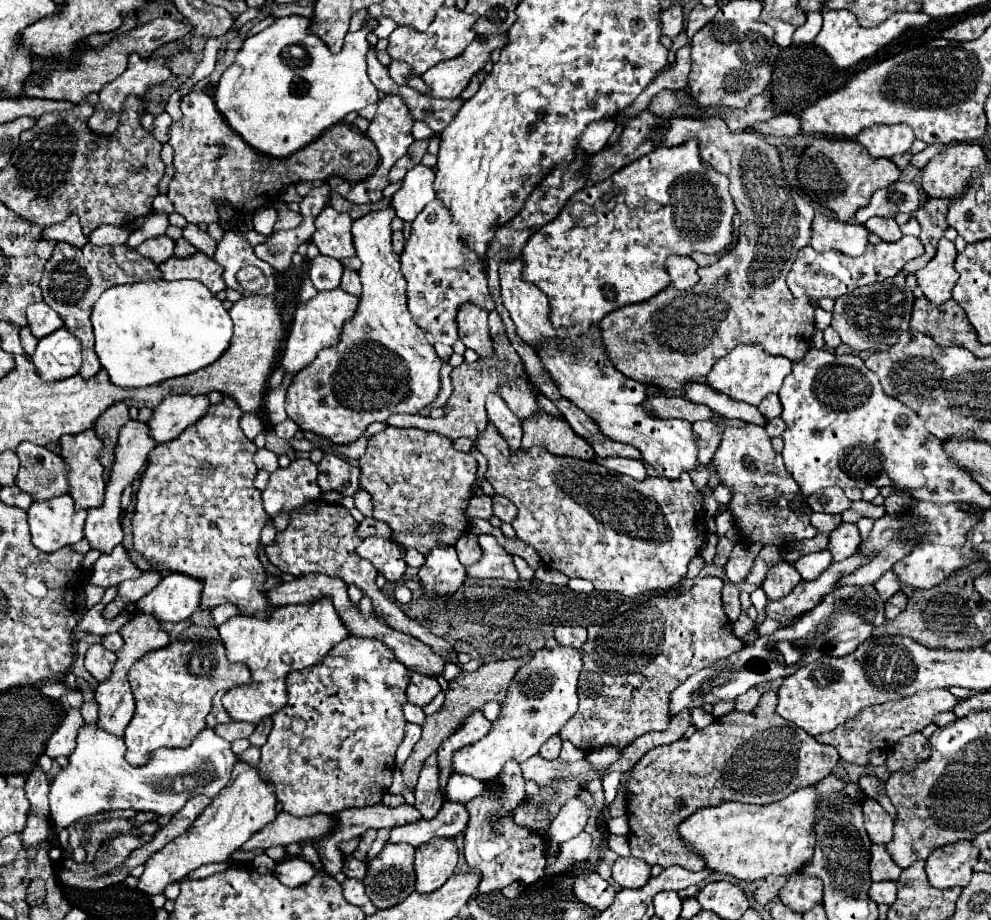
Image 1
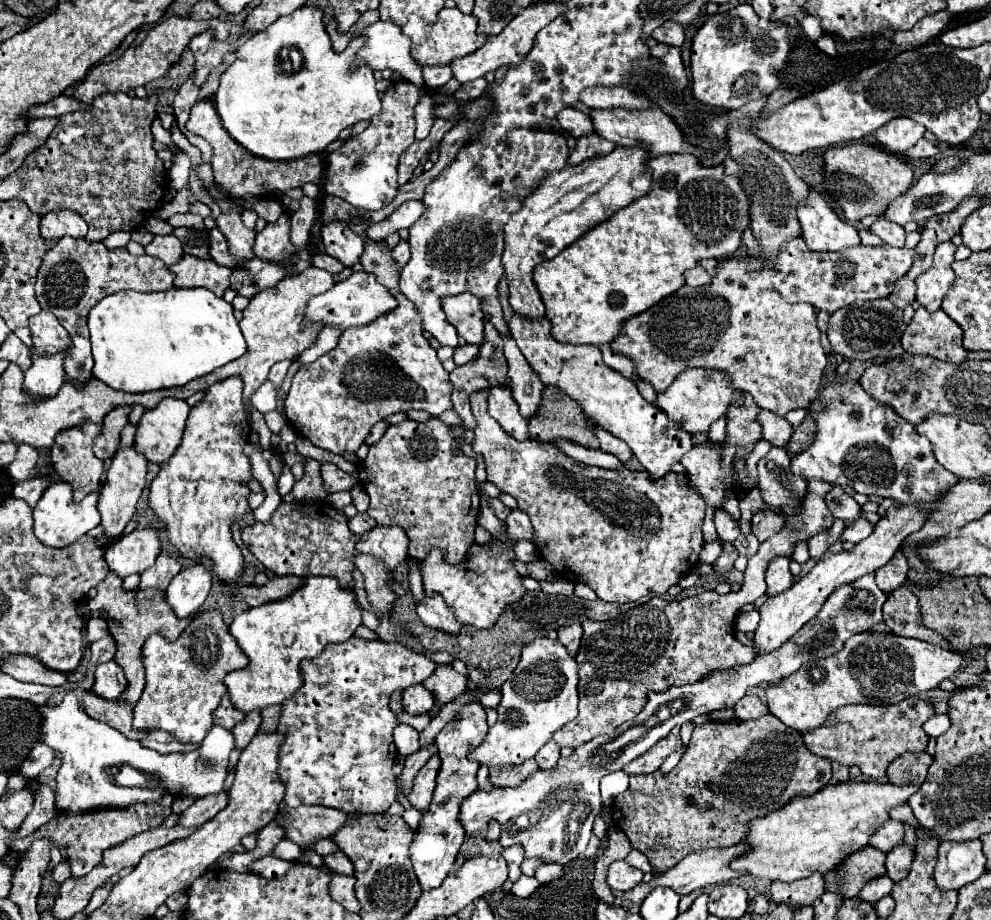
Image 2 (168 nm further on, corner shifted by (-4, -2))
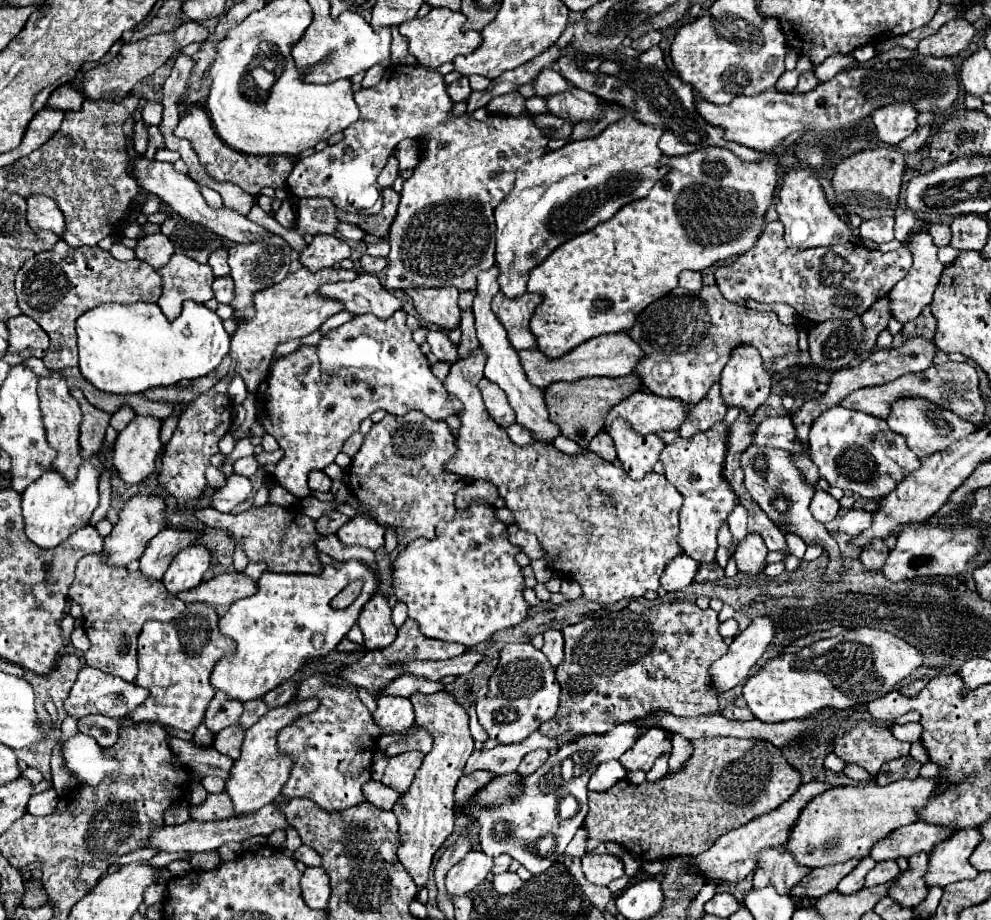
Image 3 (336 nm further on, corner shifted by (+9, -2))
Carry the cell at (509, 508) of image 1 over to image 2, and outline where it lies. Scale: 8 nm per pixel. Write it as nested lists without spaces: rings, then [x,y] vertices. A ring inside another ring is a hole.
[[[519,509],[511,511],[511,515],[507,517],[505,525],[507,525],[507,535],[511,539],[515,539],[515,541],[519,541],[519,539],[533,541],[533,527],[531,527],[529,517],[523,511],[519,511]]]

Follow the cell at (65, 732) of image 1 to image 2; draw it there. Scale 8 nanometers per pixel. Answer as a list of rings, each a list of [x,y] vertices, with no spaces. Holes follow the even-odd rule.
[[[37,743],[29,755],[25,757],[25,761],[19,767],[19,773],[29,777],[29,779],[37,779],[37,775],[47,769],[51,765],[51,761],[55,759],[55,751],[51,747],[45,747],[43,743]]]

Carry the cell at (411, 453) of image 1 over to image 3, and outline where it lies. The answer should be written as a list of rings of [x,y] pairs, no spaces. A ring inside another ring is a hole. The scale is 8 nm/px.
[[[410,411],[402,417],[386,415],[380,423],[372,425],[370,433],[364,437],[364,445],[352,457],[352,467],[348,471],[348,485],[352,495],[360,503],[358,513],[376,519],[386,529],[388,527],[394,529],[398,535],[398,541],[404,545],[408,545],[416,537],[432,539],[438,521],[454,519],[456,515],[454,497],[462,487],[466,487],[460,475],[444,471],[448,459],[454,453],[456,453],[456,441],[444,421],[432,421],[420,411]]]

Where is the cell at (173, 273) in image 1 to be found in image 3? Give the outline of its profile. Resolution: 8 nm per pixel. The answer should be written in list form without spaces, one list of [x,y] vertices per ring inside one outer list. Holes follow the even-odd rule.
[[[172,255],[168,265],[160,267],[158,273],[162,277],[162,297],[158,305],[168,319],[174,319],[180,313],[182,301],[186,299],[206,303],[214,297],[212,269],[186,255]]]

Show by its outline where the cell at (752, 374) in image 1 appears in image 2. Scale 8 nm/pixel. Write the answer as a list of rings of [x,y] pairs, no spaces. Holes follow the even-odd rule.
[[[687,369],[665,391],[657,393],[653,405],[661,409],[675,425],[679,425],[687,433],[697,433],[697,431],[707,431],[711,423],[721,419],[721,415],[727,415],[729,403],[733,401],[735,393],[737,391],[731,387],[729,379],[725,379],[721,373]]]

